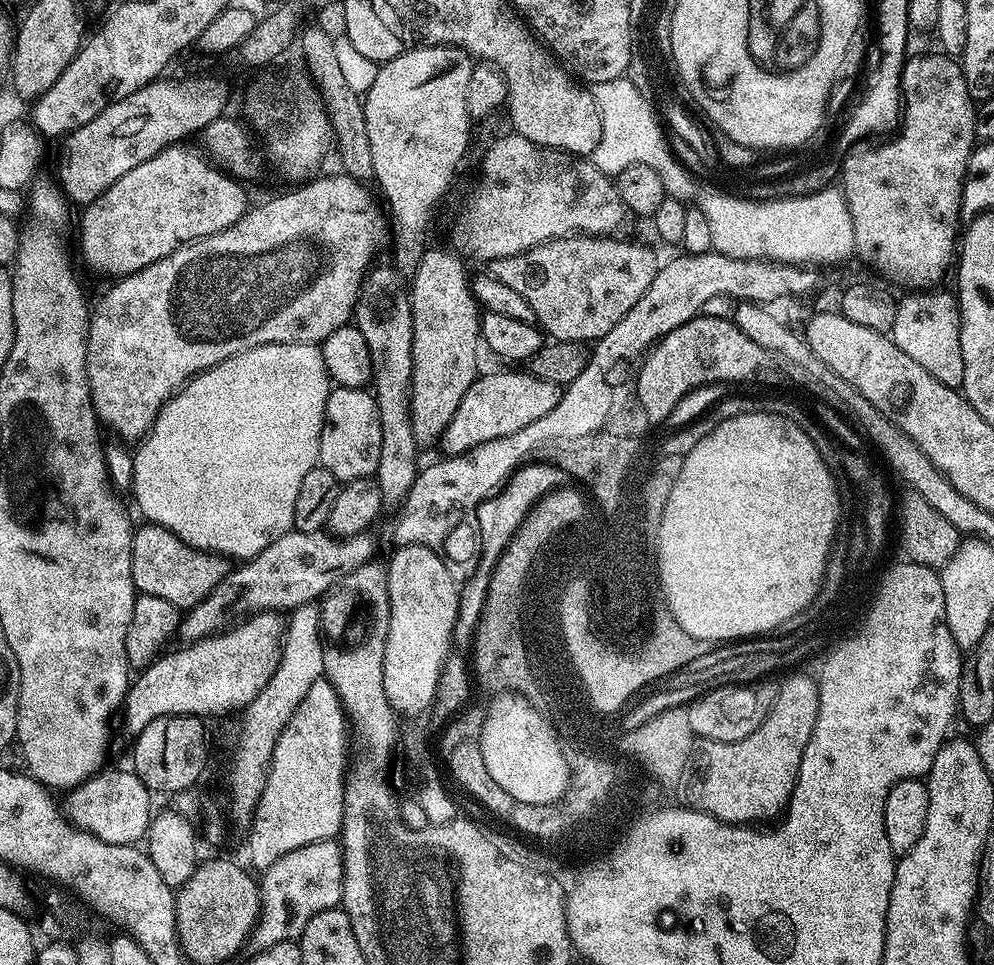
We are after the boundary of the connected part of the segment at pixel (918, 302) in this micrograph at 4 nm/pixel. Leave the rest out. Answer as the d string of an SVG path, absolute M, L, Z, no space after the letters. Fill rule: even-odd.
M912 290L909 296L900 296L894 314L894 326L890 333L898 350L904 351L909 358L914 358L922 370L934 374L938 382L946 386L959 389L964 382L965 364L962 362L962 334L960 333L960 302L951 291L940 290Z

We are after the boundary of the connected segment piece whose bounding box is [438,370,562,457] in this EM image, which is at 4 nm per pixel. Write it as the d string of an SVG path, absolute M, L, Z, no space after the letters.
M527 370L477 375L470 390L466 390L466 398L458 402L458 410L454 410L454 416L438 437L438 444L443 451L441 453L445 457L457 456L474 446L482 446L482 442L514 434L514 430L522 430L522 426L538 422L538 418L550 414L550 410L558 406L561 391L561 385L546 382Z

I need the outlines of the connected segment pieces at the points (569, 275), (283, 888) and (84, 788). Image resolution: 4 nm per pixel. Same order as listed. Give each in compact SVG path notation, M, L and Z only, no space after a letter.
M564 236L522 254L491 261L490 275L530 302L536 324L552 340L595 342L626 318L626 310L654 282L658 267L658 259L646 245L612 239L616 238Z
M331 839L290 851L261 873L259 886L261 917L253 929L251 943L262 949L282 941L295 941L310 918L323 910L337 907L343 901L343 847L339 841Z
M110 768L97 772L71 789L62 801L62 812L77 828L97 836L102 842L139 845L147 837L154 817L153 793L136 777L135 772Z

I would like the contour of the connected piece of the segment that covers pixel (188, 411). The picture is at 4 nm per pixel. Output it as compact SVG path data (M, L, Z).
M263 344L240 352L237 356L226 358L204 372L197 372L161 405L160 413L156 415L152 427L135 445L137 448L134 448L132 457L134 478L130 495L136 499L136 504L144 515L143 519L147 523L157 524L170 530L182 542L186 542L201 554L215 554L220 558L231 558L233 561L236 559L236 562L243 562L266 550L270 542L274 542L282 534L293 531L294 502L298 502L298 489L302 487L302 478L306 478L306 474L310 474L310 470L317 467L320 458L320 439L329 391L330 381L324 354L315 344Z

